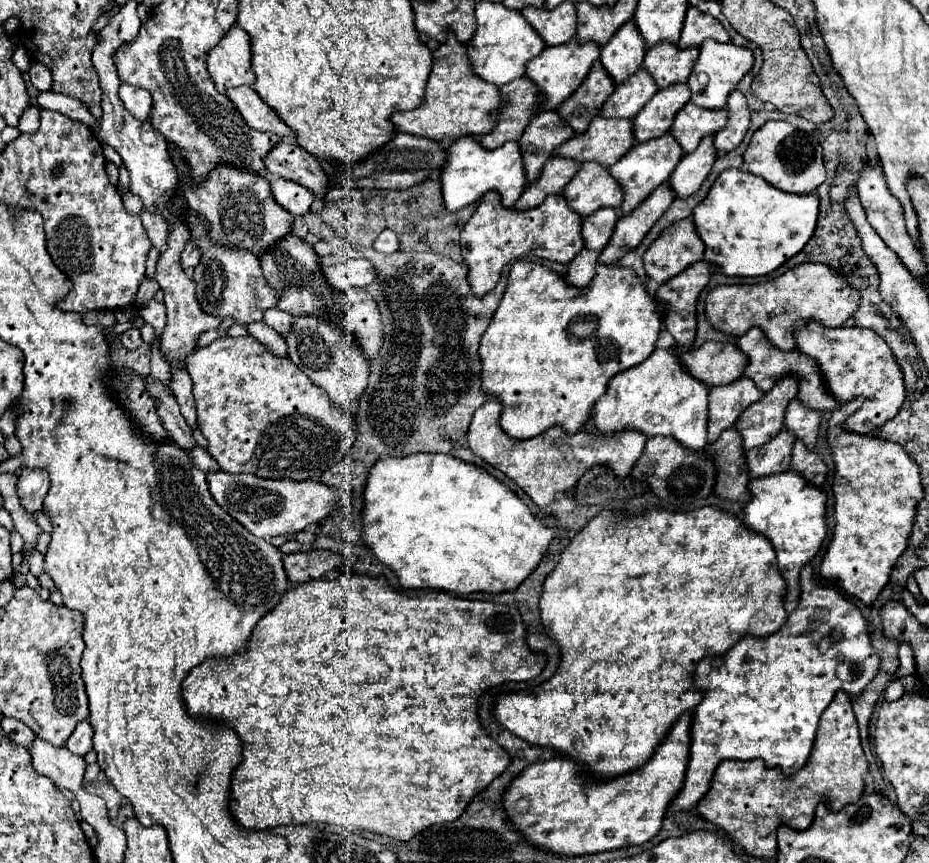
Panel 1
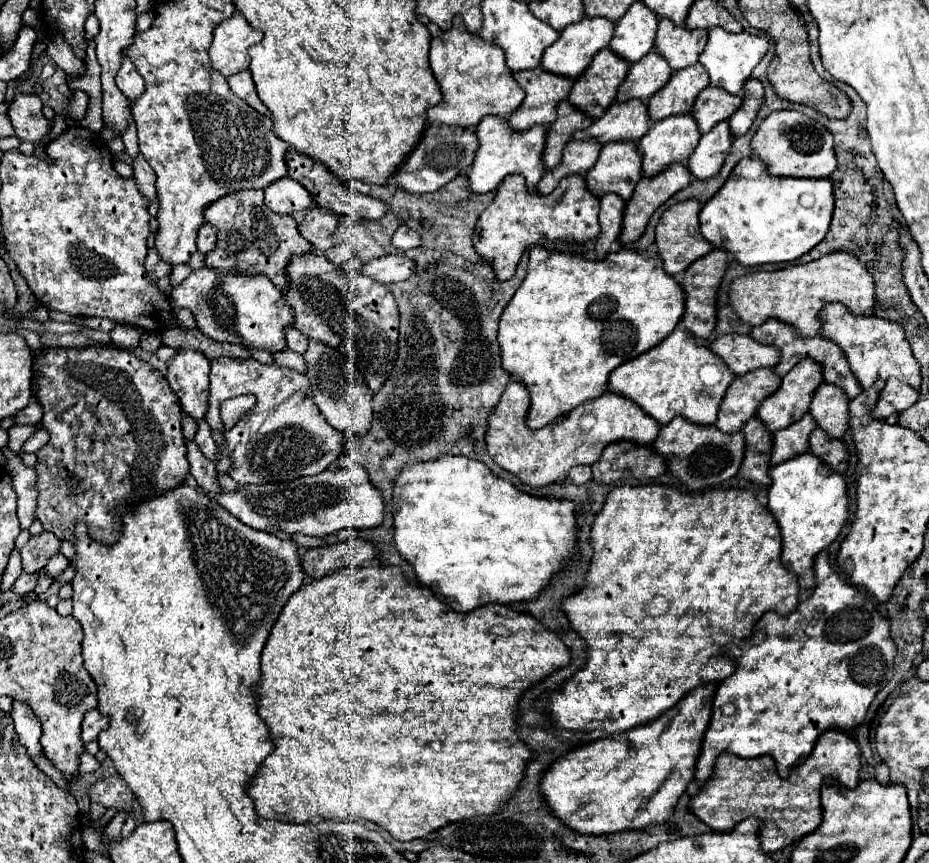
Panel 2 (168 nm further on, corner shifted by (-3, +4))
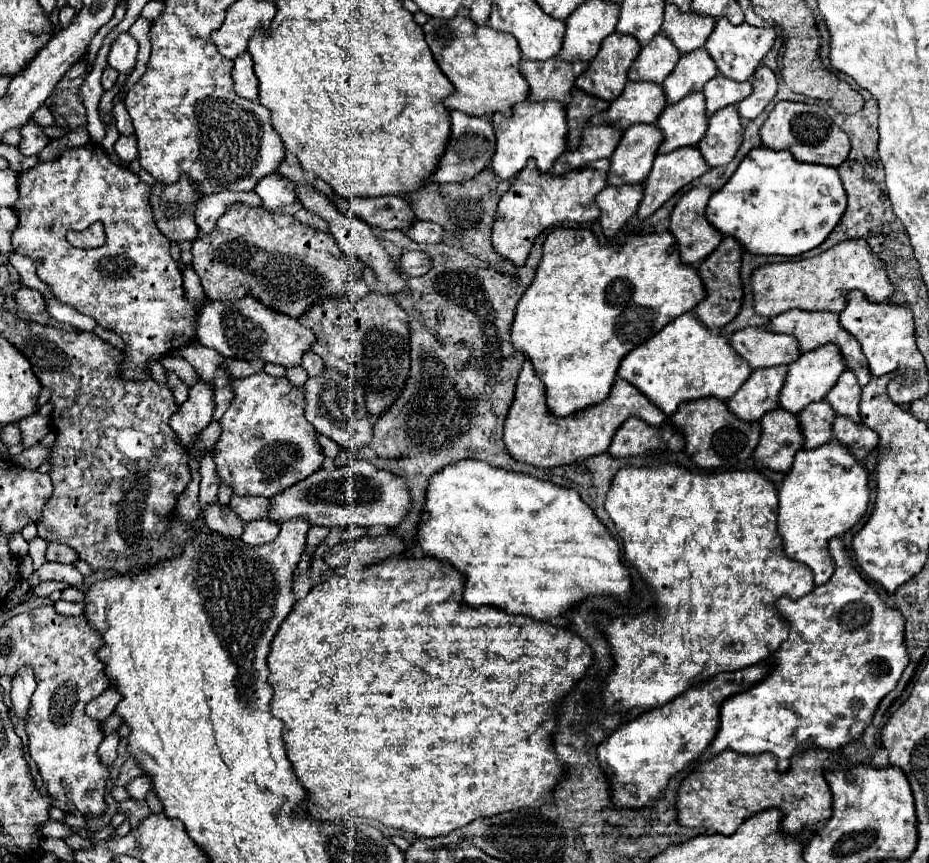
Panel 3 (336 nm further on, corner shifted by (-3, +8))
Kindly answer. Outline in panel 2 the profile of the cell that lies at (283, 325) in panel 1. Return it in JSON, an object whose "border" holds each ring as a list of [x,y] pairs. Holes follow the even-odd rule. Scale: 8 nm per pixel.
{"border":[[[290,326],[290,328],[286,328],[286,344],[288,344],[290,350],[294,350],[298,354],[304,354],[304,350],[308,346],[308,340],[306,340],[306,336],[302,336],[302,332],[298,332],[296,326]]]}

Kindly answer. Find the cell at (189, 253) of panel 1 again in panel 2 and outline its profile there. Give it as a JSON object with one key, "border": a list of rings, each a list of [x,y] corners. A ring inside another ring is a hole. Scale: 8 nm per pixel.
{"border":[[[202,224],[202,228],[198,230],[198,252],[200,254],[208,254],[214,250],[214,244],[216,244],[216,230],[210,228],[210,224]]]}

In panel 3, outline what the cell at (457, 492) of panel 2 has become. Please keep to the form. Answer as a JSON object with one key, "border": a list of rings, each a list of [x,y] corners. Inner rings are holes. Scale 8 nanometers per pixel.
{"border":[[[460,460],[456,464],[446,466],[444,472],[438,472],[430,478],[428,492],[426,492],[426,510],[424,510],[422,522],[418,526],[418,544],[422,546],[426,556],[432,556],[436,560],[444,560],[444,562],[452,564],[458,572],[462,572],[466,576],[464,602],[472,608],[494,606],[494,608],[500,608],[508,614],[522,614],[522,616],[530,616],[530,618],[536,618],[536,620],[548,620],[548,618],[556,618],[556,616],[566,616],[568,612],[572,612],[588,596],[612,596],[614,600],[620,600],[622,604],[638,600],[638,596],[632,588],[628,568],[620,562],[618,542],[610,536],[610,532],[598,520],[598,516],[590,510],[590,506],[582,502],[582,498],[576,490],[562,488],[562,486],[556,486],[552,482],[528,476],[528,474],[518,474],[518,472],[508,472],[508,470],[502,470],[502,468],[494,468],[494,466],[490,466],[486,462],[480,462],[480,460]]]}

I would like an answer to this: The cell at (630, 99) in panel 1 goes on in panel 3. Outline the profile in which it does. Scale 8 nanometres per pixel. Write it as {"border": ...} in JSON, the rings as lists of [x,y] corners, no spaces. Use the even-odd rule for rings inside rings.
{"border":[[[658,32],[650,44],[642,46],[638,58],[630,66],[628,78],[630,80],[644,80],[644,82],[662,84],[664,78],[678,64],[680,56],[682,54],[672,44],[672,40],[668,40],[668,36],[664,32]]]}

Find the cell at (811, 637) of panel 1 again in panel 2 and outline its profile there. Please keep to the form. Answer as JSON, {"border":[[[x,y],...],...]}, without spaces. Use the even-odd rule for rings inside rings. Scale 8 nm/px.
{"border":[[[822,550],[822,552],[816,556],[814,572],[816,572],[816,588],[814,588],[814,594],[812,594],[808,600],[800,602],[800,604],[796,606],[794,614],[778,616],[778,614],[774,614],[774,612],[766,612],[760,620],[768,620],[768,622],[758,622],[756,628],[754,628],[754,632],[752,632],[748,638],[734,640],[732,644],[728,644],[728,646],[722,650],[722,654],[726,654],[726,656],[730,656],[730,658],[734,660],[736,670],[734,670],[732,676],[728,676],[726,680],[722,680],[722,682],[726,682],[726,686],[722,684],[722,686],[716,690],[716,694],[714,694],[714,716],[712,716],[712,720],[710,720],[710,726],[708,726],[706,734],[704,734],[700,758],[698,758],[698,762],[696,762],[696,772],[694,772],[696,784],[702,786],[702,784],[712,776],[712,768],[714,768],[714,764],[716,764],[716,758],[718,758],[722,752],[732,752],[732,754],[736,754],[736,756],[740,756],[740,758],[758,758],[758,756],[768,754],[768,756],[772,756],[772,758],[776,760],[778,774],[780,774],[782,778],[786,778],[786,776],[792,772],[792,768],[798,766],[798,764],[812,752],[812,748],[814,748],[814,744],[816,744],[816,738],[818,738],[824,730],[828,730],[828,728],[842,728],[842,730],[854,730],[854,728],[858,728],[858,724],[860,724],[862,718],[866,716],[866,710],[868,710],[870,702],[874,700],[874,696],[878,694],[878,690],[892,678],[896,646],[894,646],[894,642],[892,642],[892,638],[890,638],[890,624],[888,624],[888,620],[876,612],[874,604],[870,602],[870,598],[868,598],[864,592],[860,592],[856,586],[844,582],[844,580],[832,570],[832,566],[828,564],[828,552],[826,552],[826,550]],[[728,702],[734,702],[734,706],[736,706],[734,716],[724,716],[724,714],[722,714],[722,706],[728,704]]]}

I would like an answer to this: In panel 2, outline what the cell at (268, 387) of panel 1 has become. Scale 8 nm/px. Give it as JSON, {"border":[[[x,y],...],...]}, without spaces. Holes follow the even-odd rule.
{"border":[[[218,356],[212,360],[206,422],[212,430],[224,430],[228,444],[236,444],[234,450],[228,450],[232,460],[228,474],[238,484],[270,484],[320,474],[344,452],[346,436],[330,428],[322,412],[318,412],[308,376],[278,364],[260,364],[254,358]],[[240,394],[254,394],[256,406],[232,430],[224,430],[220,404]]]}

